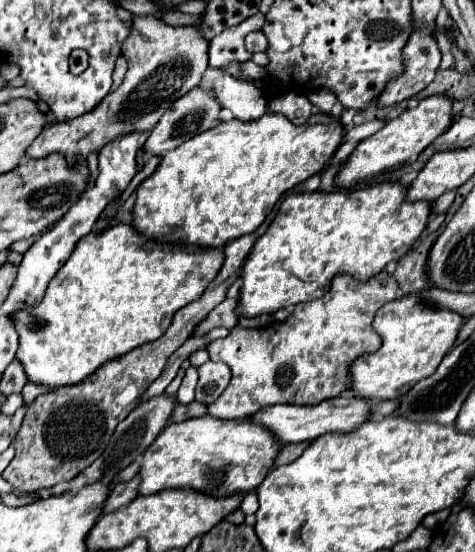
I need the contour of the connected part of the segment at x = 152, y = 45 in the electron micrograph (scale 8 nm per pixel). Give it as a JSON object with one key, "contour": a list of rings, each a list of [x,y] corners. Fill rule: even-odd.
{"contour":[[[135,16],[131,34],[129,34],[127,42],[123,44],[123,56],[129,64],[129,70],[127,70],[123,82],[119,84],[119,88],[109,92],[99,102],[99,106],[95,106],[87,114],[81,114],[81,116],[65,120],[65,122],[55,122],[55,120],[47,122],[47,126],[43,126],[41,134],[27,148],[27,158],[47,158],[49,154],[57,152],[67,160],[67,166],[77,166],[89,154],[99,152],[105,144],[113,142],[115,138],[121,138],[131,132],[149,132],[155,126],[155,122],[159,122],[159,118],[163,116],[167,106],[171,106],[177,98],[185,96],[189,90],[193,90],[199,84],[199,74],[203,74],[203,70],[209,66],[207,64],[207,40],[203,40],[201,34],[193,30],[193,26],[173,28],[173,26],[163,24],[155,16]]]}

